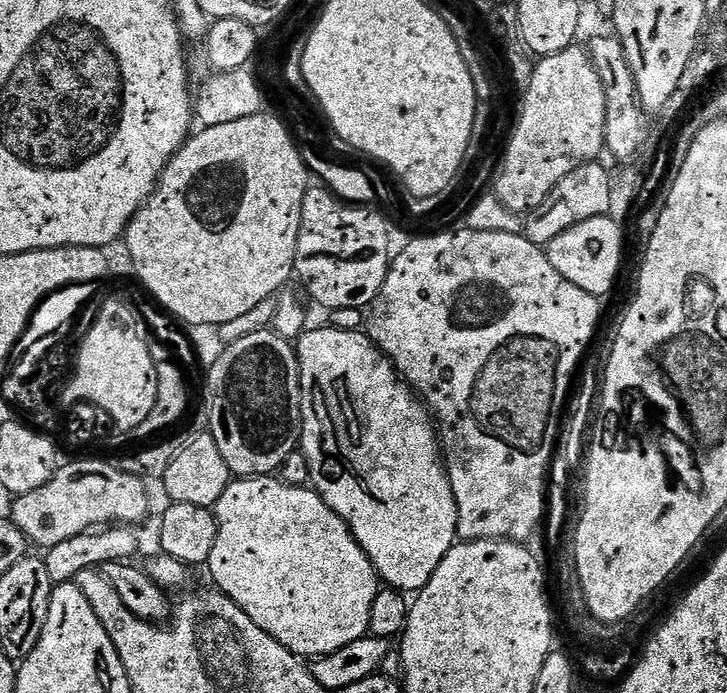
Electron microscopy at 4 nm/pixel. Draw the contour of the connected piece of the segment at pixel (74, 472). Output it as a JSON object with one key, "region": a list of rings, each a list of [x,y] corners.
{"region":[[[75,458],[61,463],[60,469],[46,482],[46,486],[38,486],[38,490],[30,490],[30,494],[22,494],[11,501],[12,523],[22,530],[22,534],[40,550],[58,546],[58,542],[66,542],[66,538],[74,538],[83,532],[91,532],[101,526],[140,526],[148,516],[148,492],[144,489],[145,481],[138,476],[131,476],[122,471],[115,463],[107,464],[104,458],[78,460]]]}

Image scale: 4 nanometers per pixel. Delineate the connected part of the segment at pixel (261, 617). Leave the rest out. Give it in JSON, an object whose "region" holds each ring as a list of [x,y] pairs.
{"region":[[[276,474],[236,478],[228,485],[226,494],[222,494],[222,498],[218,498],[214,515],[218,534],[214,542],[214,550],[206,565],[207,571],[212,571],[212,580],[216,583],[213,585],[224,595],[230,597],[259,628],[266,630],[266,634],[270,634],[275,640],[282,642],[282,646],[286,646],[295,656],[301,658],[334,654],[334,650],[342,650],[342,646],[350,646],[369,635],[370,606],[374,606],[374,598],[380,593],[382,581],[376,575],[374,566],[368,555],[362,550],[362,546],[358,546],[358,542],[352,531],[346,526],[346,522],[342,522],[342,518],[338,518],[338,514],[334,514],[334,510],[330,510],[330,506],[326,506],[324,499],[315,490],[308,486],[303,488],[290,486]]]}

